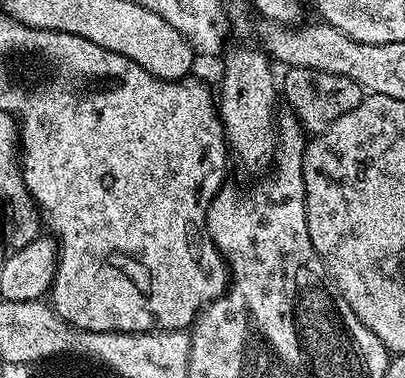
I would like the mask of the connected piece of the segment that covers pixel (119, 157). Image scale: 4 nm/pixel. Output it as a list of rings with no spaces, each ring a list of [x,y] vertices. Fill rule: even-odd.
[[[117,53],[113,57],[104,57],[104,65],[112,65],[112,73],[120,73],[120,89],[112,89],[112,97],[104,97],[104,113],[24,113],[18,119],[18,145],[22,150],[18,164],[24,174],[28,194],[42,210],[47,228],[49,225],[58,238],[56,277],[52,280],[50,304],[63,321],[78,329],[99,333],[151,333],[161,329],[184,331],[195,322],[200,310],[217,301],[230,284],[228,262],[208,234],[208,208],[216,198],[216,192],[226,184],[224,172],[230,162],[218,101],[213,90],[211,93],[200,81],[163,81]]]

